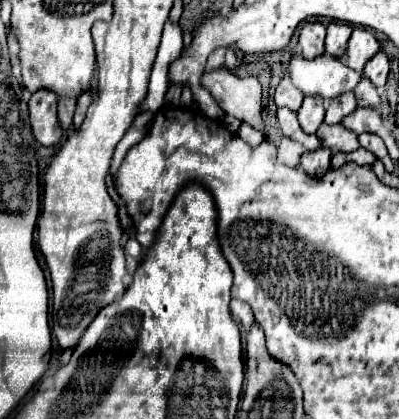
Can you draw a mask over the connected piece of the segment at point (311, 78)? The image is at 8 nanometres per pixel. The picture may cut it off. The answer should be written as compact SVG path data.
M327 53L317 57L317 61L307 61L301 55L295 55L289 63L289 75L293 85L305 95L321 95L323 99L353 91L361 81L361 73L349 69L341 59Z

